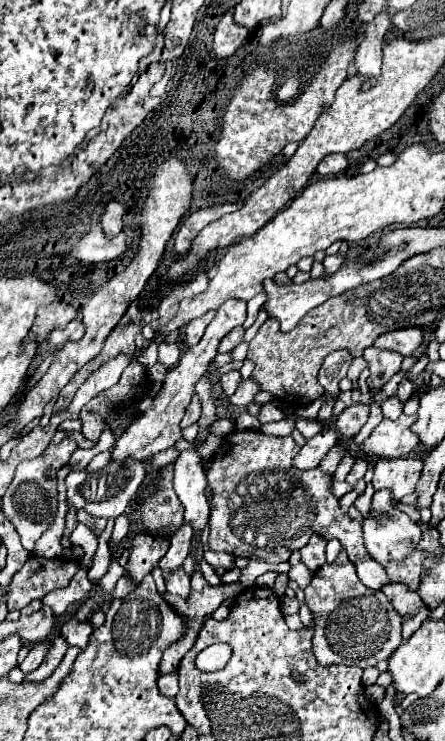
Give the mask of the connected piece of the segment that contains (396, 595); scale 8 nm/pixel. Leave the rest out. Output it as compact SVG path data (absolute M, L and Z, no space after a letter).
M387 583L385 587L381 587L381 591L385 593L385 597L391 601L391 605L395 607L395 611L405 617L405 615L415 615L423 603L419 599L419 595L415 591L409 591L405 585L401 583Z

